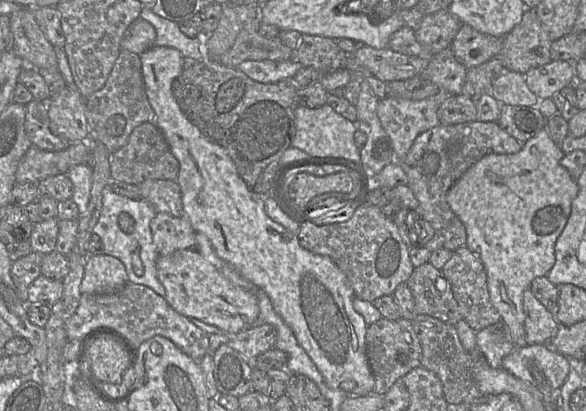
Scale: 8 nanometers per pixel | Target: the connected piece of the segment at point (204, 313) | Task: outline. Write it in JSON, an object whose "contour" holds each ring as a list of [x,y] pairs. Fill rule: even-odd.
{"contour":[[[196,248],[159,255],[156,269],[157,277],[166,290],[165,299],[177,313],[234,334],[247,330],[256,322],[259,315],[257,297],[232,284]]]}

